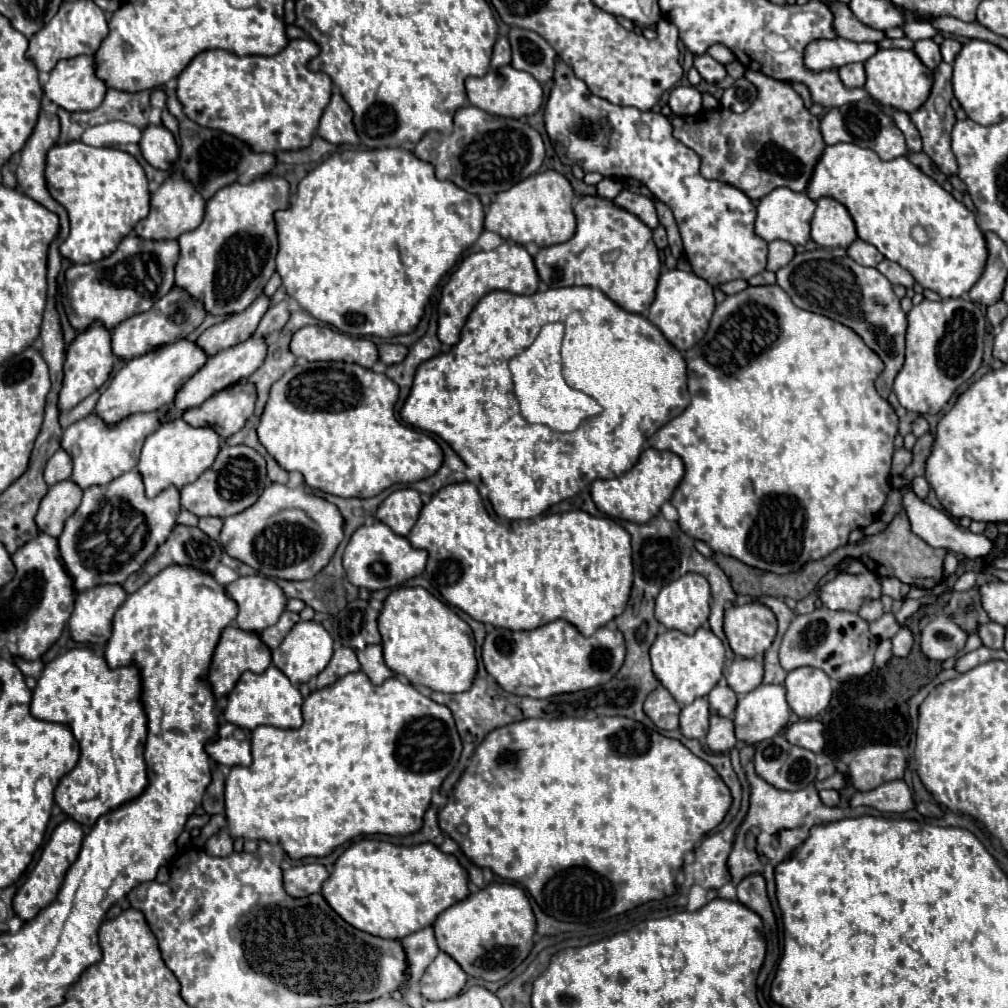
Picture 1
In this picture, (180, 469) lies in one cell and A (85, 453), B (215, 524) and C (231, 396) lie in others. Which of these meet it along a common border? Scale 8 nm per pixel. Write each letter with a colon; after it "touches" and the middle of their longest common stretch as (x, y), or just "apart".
A: touches (144, 442)
B: apart
C: touches (203, 426)

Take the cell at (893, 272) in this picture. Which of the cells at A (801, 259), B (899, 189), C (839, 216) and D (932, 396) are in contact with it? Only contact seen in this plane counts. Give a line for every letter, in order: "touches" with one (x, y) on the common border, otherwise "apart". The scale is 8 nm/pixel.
A: touches (884, 276)
B: touches (902, 267)
C: apart
D: apart

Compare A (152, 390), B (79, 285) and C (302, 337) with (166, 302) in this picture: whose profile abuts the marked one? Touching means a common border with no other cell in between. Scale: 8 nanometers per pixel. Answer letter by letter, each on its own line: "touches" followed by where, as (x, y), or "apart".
A: touches (155, 348)
B: touches (144, 310)
C: apart

